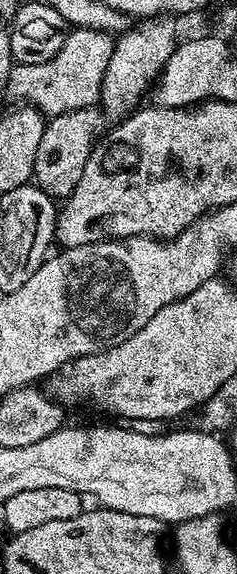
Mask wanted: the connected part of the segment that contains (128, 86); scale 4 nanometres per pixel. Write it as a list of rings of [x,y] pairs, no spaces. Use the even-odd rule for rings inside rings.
[[[172,16],[146,18],[137,21],[115,39],[110,64],[106,64],[106,76],[102,80],[99,100],[103,113],[116,118],[112,120],[120,120],[131,114],[145,101],[144,93],[147,90],[149,93],[156,86],[161,71],[166,68],[167,61],[178,45],[176,22],[177,19]]]

